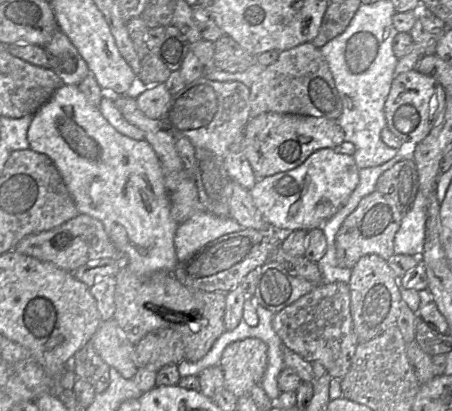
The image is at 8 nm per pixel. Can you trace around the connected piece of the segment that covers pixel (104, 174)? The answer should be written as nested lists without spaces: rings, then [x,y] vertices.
[[[63,85],[52,95],[52,97],[33,116],[32,123],[27,132],[27,138],[30,149],[42,153],[52,160],[69,190],[79,213],[87,214],[102,222],[104,229],[114,246],[127,258],[127,265],[123,268],[129,269],[132,273],[141,278],[146,278],[161,270],[173,271],[178,263],[174,237],[179,224],[171,216],[171,203],[165,187],[165,171],[152,146],[146,140],[134,140],[120,134],[103,117],[98,107],[88,102],[87,98],[79,90],[77,85]]]

